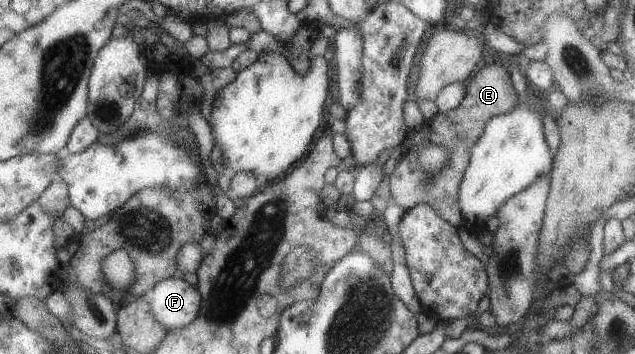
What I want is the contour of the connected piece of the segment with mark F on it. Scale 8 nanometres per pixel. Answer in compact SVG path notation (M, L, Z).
M181 276L156 283L147 298L152 315L167 330L191 325L202 306L202 297L196 286L190 285Z

